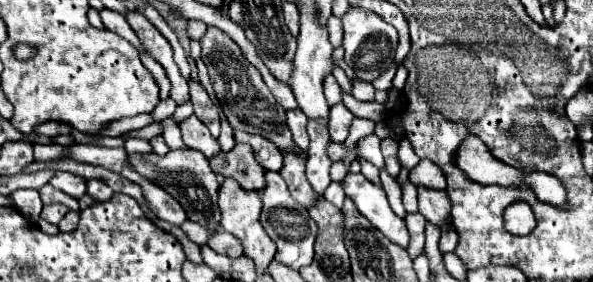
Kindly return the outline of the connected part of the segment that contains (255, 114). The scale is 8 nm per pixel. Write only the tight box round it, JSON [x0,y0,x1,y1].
[201,27,305,157]

